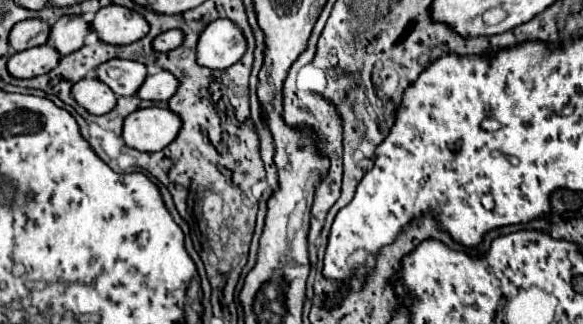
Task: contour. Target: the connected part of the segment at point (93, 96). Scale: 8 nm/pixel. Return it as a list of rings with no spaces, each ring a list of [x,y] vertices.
[[[91,77],[77,81],[71,87],[71,97],[91,115],[105,115],[117,103],[115,93],[111,93],[111,89],[107,89],[107,85],[103,85],[101,81],[95,81]]]

